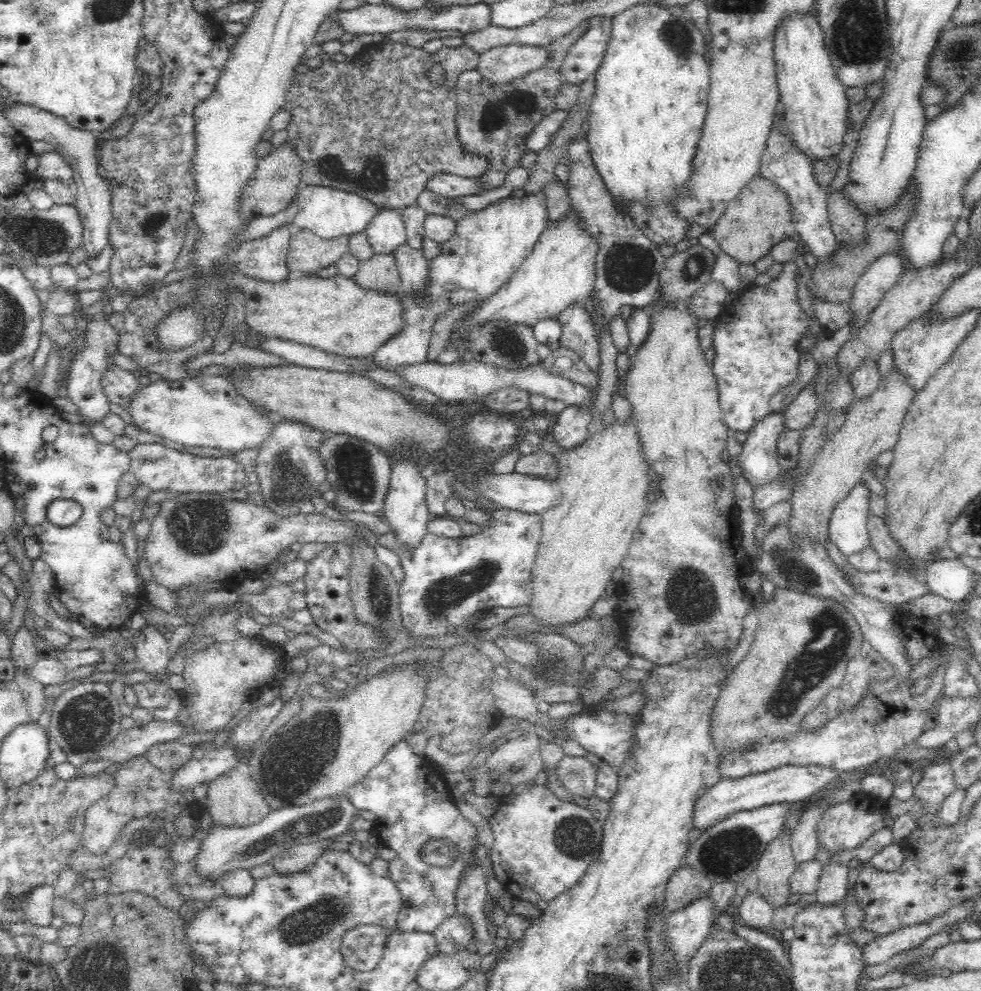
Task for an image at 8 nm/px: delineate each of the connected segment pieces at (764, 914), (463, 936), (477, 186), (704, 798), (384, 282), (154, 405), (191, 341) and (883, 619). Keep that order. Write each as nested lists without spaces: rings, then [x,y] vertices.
[[[749,892],[736,908],[735,917],[748,927],[765,928],[771,927],[774,907],[756,892]]]
[[[454,914],[439,924],[433,935],[438,954],[456,954],[460,950],[465,950],[466,946],[473,942],[474,929],[467,916]]]
[[[436,172],[432,175],[425,188],[439,196],[459,200],[463,196],[475,196],[484,192],[482,180],[478,177],[458,176],[454,173]]]
[[[794,764],[776,767],[761,773],[743,776],[739,779],[722,777],[712,788],[709,788],[696,802],[692,814],[693,828],[708,830],[726,820],[732,814],[743,810],[754,810],[761,806],[776,803],[802,803],[809,801],[822,792],[823,788],[839,777],[840,771],[834,768],[824,768],[819,764]]]
[[[393,253],[378,254],[365,261],[360,261],[359,269],[352,276],[362,288],[367,290],[375,290],[376,292],[396,292],[402,293],[402,283],[399,275],[399,270],[396,264],[396,259]]]
[[[200,375],[179,381],[156,381],[144,386],[126,404],[124,409],[140,430],[167,438],[182,446],[201,446],[240,452],[264,444],[280,417],[268,417],[254,409],[226,375]]]
[[[180,307],[166,315],[155,328],[160,345],[170,351],[194,345],[204,332],[204,319],[192,307]]]
[[[776,524],[768,529],[768,533],[761,543],[762,553],[758,559],[752,560],[755,572],[765,575],[768,581],[774,583],[776,588],[806,592],[811,596],[830,598],[844,606],[851,616],[859,623],[863,640],[874,650],[877,650],[890,664],[895,666],[897,676],[907,677],[913,668],[908,663],[908,651],[904,647],[904,641],[898,637],[893,626],[895,614],[891,613],[889,606],[881,600],[864,596],[857,592],[845,581],[843,572],[830,559],[824,546],[818,545],[807,536],[791,534],[784,524]]]

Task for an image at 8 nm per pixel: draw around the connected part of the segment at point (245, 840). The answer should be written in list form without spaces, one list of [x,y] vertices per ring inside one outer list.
[[[340,794],[340,796],[316,800],[316,802],[306,805],[271,809],[268,816],[252,826],[224,827],[221,824],[213,823],[212,829],[206,833],[206,839],[200,843],[199,852],[195,855],[195,872],[206,880],[218,880],[218,878],[222,878],[222,874],[226,874],[230,870],[249,870],[260,864],[269,863],[274,856],[278,856],[278,852],[296,844],[310,844],[310,842],[344,835],[348,832],[348,826],[350,826],[352,819],[358,815],[357,811],[358,809],[352,804],[349,797]]]

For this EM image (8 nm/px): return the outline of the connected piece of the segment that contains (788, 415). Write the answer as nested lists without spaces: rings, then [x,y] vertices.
[[[810,381],[786,407],[784,413],[785,428],[801,431],[811,425],[817,408],[816,389],[812,387],[812,381]]]

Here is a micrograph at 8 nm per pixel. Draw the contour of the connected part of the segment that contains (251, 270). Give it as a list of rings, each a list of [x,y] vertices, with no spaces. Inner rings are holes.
[[[286,224],[272,230],[266,237],[252,239],[237,251],[226,256],[232,268],[248,277],[266,282],[280,282],[290,279],[294,273],[287,267],[287,248],[294,231],[293,224]]]

